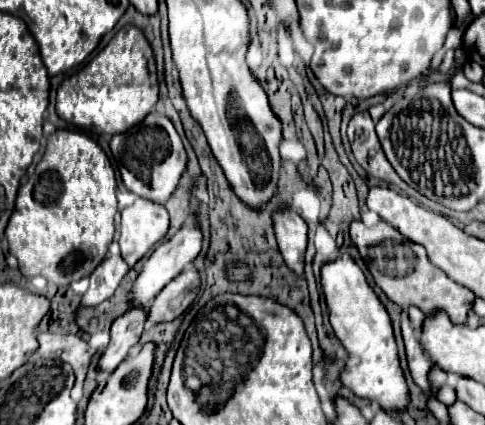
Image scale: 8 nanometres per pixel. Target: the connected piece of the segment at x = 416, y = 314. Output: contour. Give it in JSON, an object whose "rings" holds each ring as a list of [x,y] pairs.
{"rings":[[[411,306],[407,312],[412,326],[415,327],[415,331],[420,333],[423,321],[426,317],[425,314],[416,306]]]}

